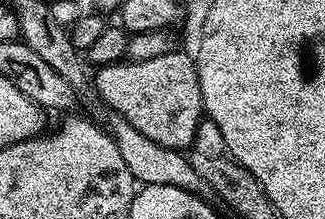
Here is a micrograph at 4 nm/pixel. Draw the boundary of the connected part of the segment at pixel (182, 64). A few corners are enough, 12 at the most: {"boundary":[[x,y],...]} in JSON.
{"boundary":[[174,50],[96,69],[108,108],[188,149],[203,119],[197,62]]}

